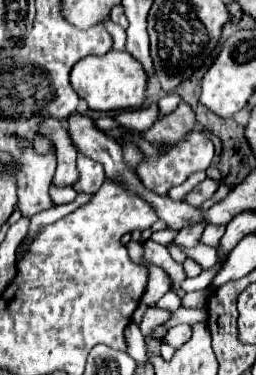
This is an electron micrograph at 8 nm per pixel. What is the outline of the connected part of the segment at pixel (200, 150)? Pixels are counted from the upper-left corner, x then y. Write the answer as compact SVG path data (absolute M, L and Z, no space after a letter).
M131 130L131 132L133 132L135 144L137 144L137 146L143 150L143 154L145 154L145 162L137 168L137 176L141 178L141 182L143 182L145 188L155 190L157 194L165 194L165 196L167 196L169 190L171 190L173 186L177 186L177 184L183 184L189 174L199 172L199 170L205 170L205 168L211 164L209 160L213 160L213 156L215 156L215 146L213 146L213 142L211 142L209 138L205 138L199 130L193 130L191 134L187 134L183 140L179 140L179 142L177 142L167 154L163 154L163 156L159 156L159 150L157 150L155 144L143 140L143 138L139 136L139 132L135 132L135 130Z

